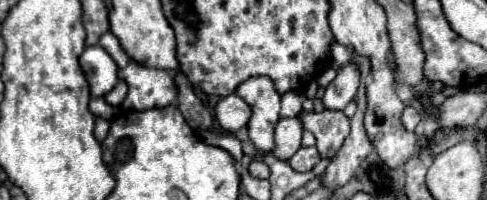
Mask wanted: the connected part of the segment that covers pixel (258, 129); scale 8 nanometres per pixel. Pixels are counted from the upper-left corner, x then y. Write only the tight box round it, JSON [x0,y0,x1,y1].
[236,76,280,152]

